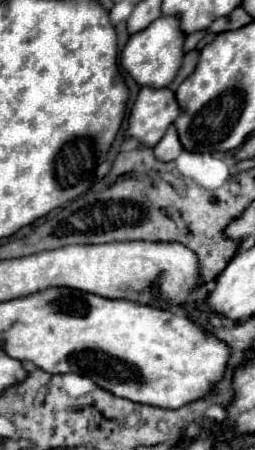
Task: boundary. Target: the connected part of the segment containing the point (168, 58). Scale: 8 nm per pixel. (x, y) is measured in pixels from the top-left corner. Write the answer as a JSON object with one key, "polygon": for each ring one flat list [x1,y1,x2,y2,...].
{"polygon":[[161,16,153,20,145,30,133,34,129,42,125,44,121,52,121,66,137,80,141,86,151,86,151,88,163,88,173,82,177,76,177,70,181,68,183,62,183,44,185,44,185,32,181,30,181,20,179,16]]}

